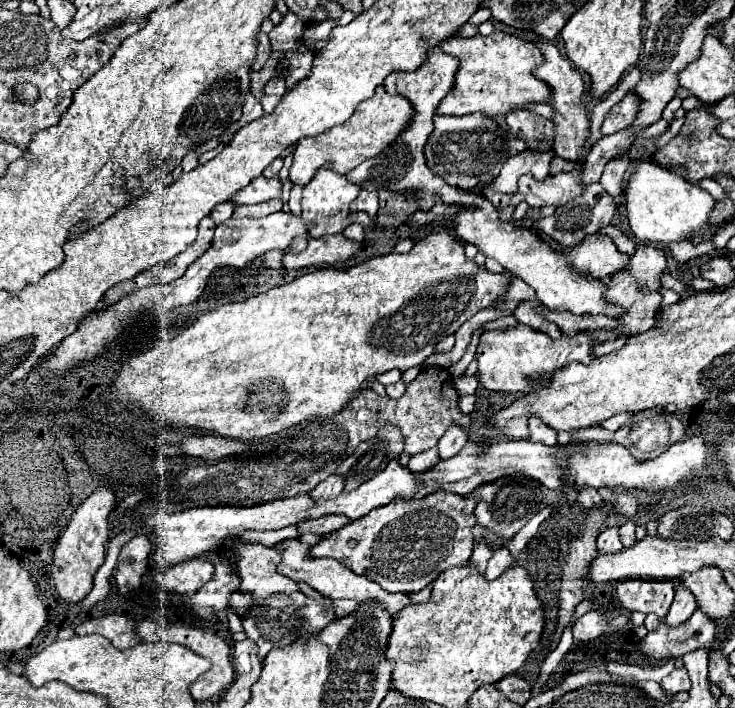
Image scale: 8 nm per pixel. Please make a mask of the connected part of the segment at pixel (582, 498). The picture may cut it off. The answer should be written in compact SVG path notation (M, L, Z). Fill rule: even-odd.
M584 489L580 495L578 495L578 501L584 509L596 509L596 507L602 507L604 501L602 497L594 491L594 489Z

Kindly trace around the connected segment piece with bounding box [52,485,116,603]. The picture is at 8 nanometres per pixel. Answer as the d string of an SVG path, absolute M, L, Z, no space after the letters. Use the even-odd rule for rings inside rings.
M104 485L98 487L74 511L70 525L58 539L56 553L54 553L54 565L52 565L52 577L54 577L56 589L62 599L78 603L90 593L92 577L94 577L96 569L104 563L104 557L106 557L106 543L110 539L110 519L108 517L114 507L116 507L114 491Z

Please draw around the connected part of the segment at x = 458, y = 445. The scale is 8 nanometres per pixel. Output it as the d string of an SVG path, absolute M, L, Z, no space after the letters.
M450 427L444 437L438 441L438 453L442 459L450 459L454 457L468 441L468 433L462 431L460 427Z

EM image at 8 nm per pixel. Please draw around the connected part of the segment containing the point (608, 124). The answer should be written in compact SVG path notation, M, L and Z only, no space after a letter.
M632 91L626 93L624 99L618 105L614 105L610 109L610 113L606 115L606 119L602 123L602 135L612 135L612 133L628 127L636 119L636 105L638 103L640 101L636 101L636 95L632 95Z

